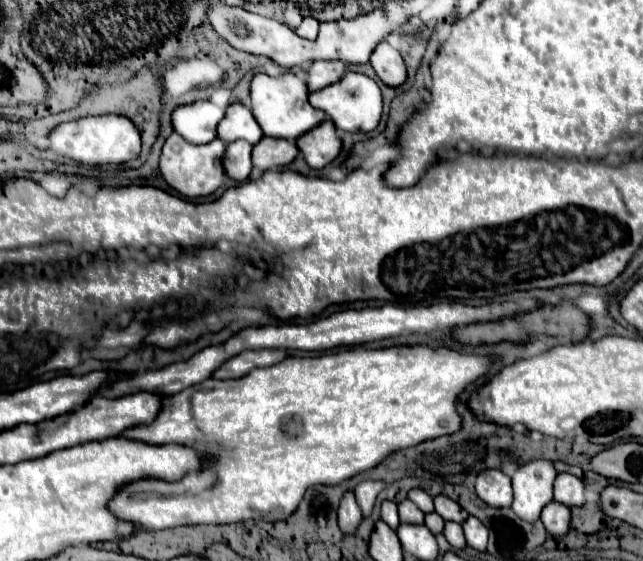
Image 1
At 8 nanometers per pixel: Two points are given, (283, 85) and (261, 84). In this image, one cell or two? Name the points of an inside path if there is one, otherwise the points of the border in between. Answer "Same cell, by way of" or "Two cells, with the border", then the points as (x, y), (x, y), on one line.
Same cell, by way of (272, 86)

